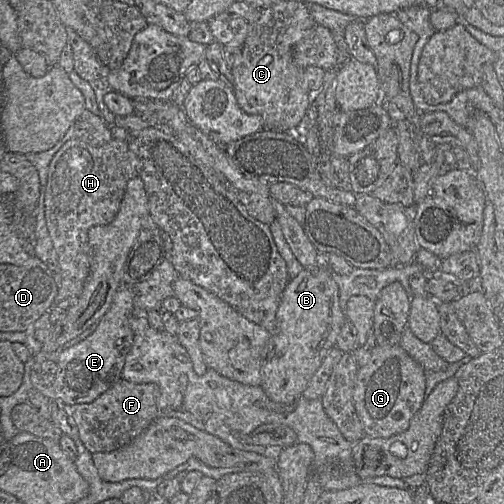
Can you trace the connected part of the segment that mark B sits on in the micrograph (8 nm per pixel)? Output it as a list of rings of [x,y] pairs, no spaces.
[[[328,267],[303,269],[296,277],[289,279],[276,312],[276,333],[269,333],[262,356],[261,388],[269,399],[281,404],[291,404],[303,393],[328,352],[336,346],[345,321],[344,310],[339,304],[339,289]]]

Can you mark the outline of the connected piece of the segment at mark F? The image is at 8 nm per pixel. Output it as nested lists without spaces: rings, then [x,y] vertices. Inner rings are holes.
[[[120,378],[93,402],[65,405],[65,409],[76,423],[79,439],[90,453],[111,452],[131,443],[157,418],[159,395],[160,389],[155,383],[136,384]]]

